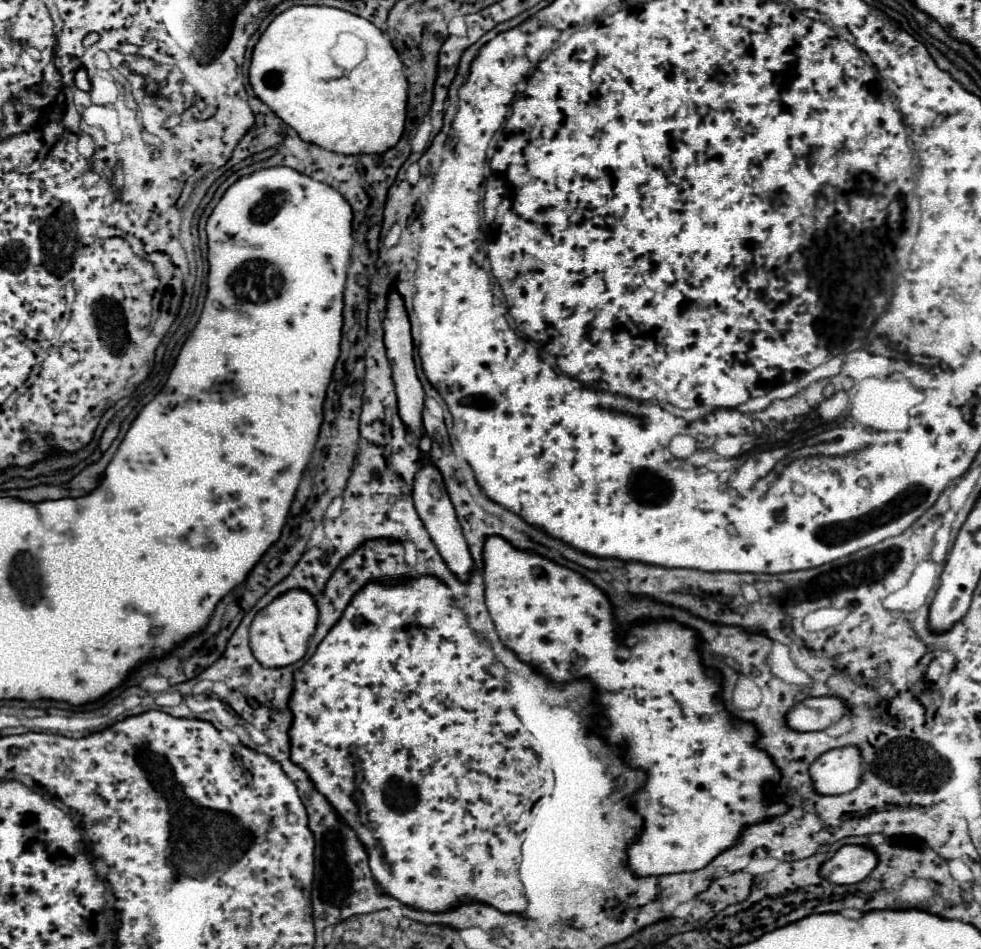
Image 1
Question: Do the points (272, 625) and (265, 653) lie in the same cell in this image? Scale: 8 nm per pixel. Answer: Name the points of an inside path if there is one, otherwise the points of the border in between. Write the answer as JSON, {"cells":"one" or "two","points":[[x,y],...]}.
{"cells":"one","points":[[275,641]]}

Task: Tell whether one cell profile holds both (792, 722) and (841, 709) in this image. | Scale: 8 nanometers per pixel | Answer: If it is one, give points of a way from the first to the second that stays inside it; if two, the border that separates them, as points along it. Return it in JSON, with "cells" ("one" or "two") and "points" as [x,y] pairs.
{"cells":"one","points":[[812,723]]}

